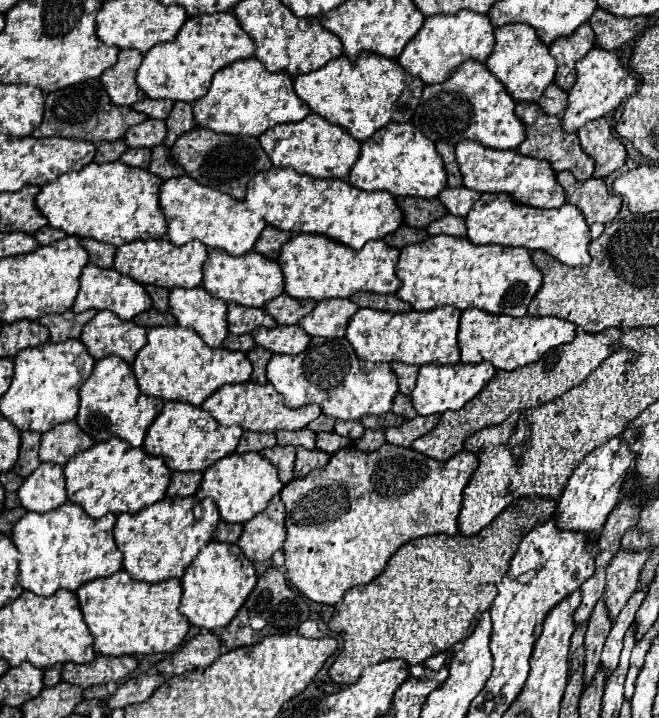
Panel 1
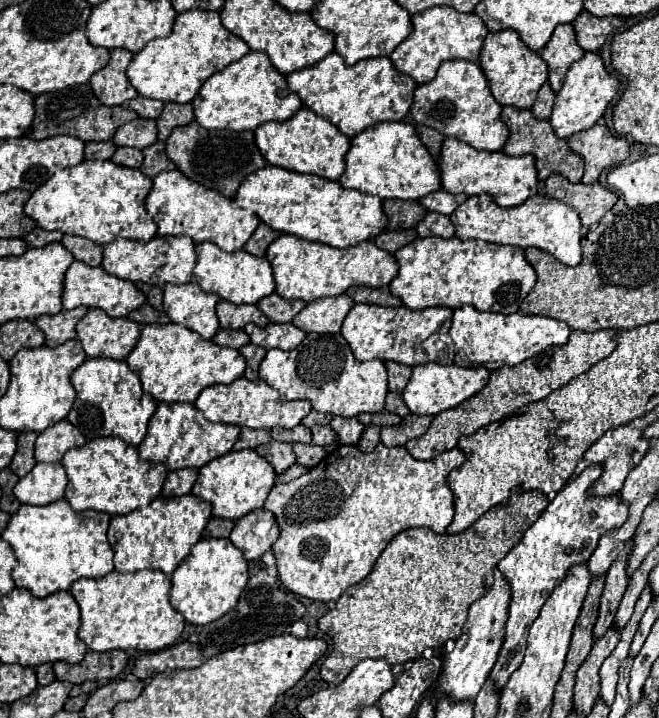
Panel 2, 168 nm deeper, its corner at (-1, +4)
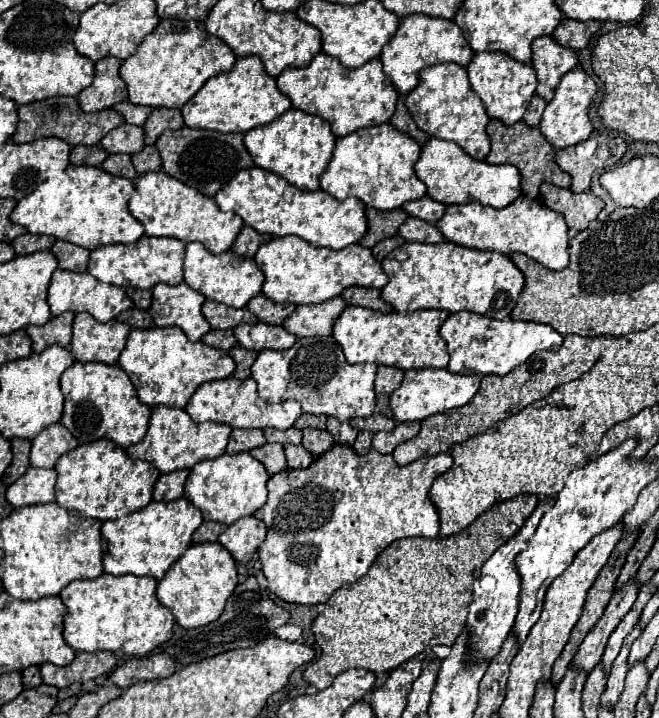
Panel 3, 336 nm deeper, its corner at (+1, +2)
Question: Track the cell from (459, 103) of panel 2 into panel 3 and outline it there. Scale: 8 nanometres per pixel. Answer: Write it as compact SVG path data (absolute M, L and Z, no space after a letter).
M446 62L446 64L436 64L432 68L426 68L420 74L418 86L406 96L406 106L414 122L418 124L418 128L424 130L426 134L456 142L476 160L484 160L488 156L490 142L486 134L486 124L490 118L482 100L474 94L464 66Z

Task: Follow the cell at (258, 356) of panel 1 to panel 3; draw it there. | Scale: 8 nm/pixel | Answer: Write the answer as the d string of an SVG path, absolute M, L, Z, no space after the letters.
M236 346L236 348L232 348L228 354L230 354L230 356L234 358L234 362L236 362L234 376L240 378L240 380L250 378L250 366L254 364L258 352L254 352L254 350L246 350L246 348L242 348L242 346Z

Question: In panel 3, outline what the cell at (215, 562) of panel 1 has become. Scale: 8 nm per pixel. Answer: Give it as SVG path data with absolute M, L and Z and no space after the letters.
M202 542L192 544L184 556L166 572L166 576L158 582L156 596L166 608L172 610L176 622L182 628L198 628L220 618L224 604L236 586L238 570L232 554L218 542Z

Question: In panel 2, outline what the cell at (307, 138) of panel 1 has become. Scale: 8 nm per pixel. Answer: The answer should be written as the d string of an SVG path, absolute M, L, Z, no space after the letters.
M302 106L286 122L266 122L256 132L256 144L268 164L280 166L300 174L314 174L326 180L338 180L344 168L344 156L350 148L350 140L330 124L330 120L314 114Z

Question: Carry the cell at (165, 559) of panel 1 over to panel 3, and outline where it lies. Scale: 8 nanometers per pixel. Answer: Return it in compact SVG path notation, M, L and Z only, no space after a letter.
M186 498L170 502L150 502L144 510L132 512L124 518L106 520L102 524L102 542L106 548L104 572L122 576L152 576L160 580L168 568L190 548L192 534L202 524L202 514Z

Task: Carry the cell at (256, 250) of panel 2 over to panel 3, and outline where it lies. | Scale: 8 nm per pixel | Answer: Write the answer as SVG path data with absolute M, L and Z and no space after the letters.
M244 226L242 232L238 234L238 238L236 238L232 250L234 250L236 254L244 256L244 258L254 258L256 250L258 250L264 242L268 242L268 238L270 238L270 236L264 236L264 234L260 234L260 232L252 230L252 226Z

